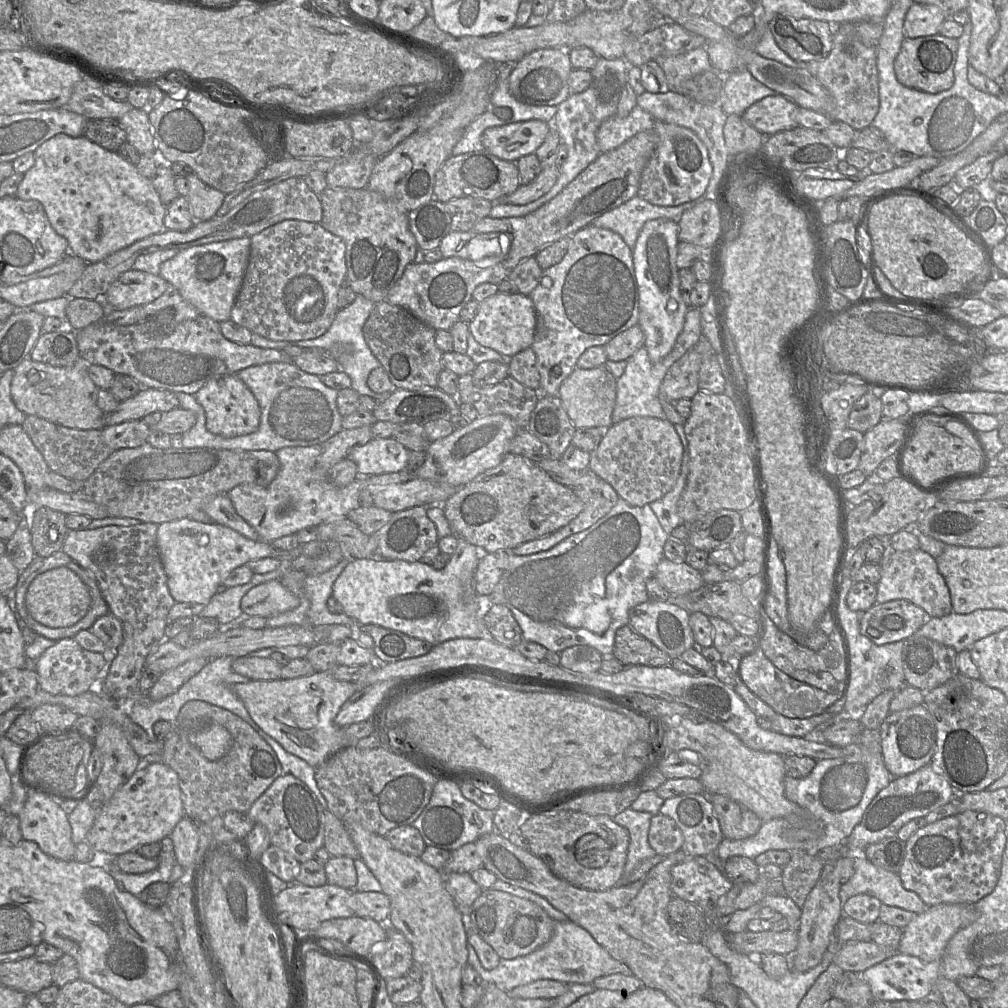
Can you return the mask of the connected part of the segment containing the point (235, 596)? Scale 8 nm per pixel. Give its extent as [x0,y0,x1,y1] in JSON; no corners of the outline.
[199,582,252,626]

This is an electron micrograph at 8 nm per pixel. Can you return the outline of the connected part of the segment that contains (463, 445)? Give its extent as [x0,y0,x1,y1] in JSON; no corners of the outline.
[413,414,520,488]

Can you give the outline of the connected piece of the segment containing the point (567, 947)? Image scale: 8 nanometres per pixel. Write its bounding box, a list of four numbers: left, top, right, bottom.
[467,920,633,992]

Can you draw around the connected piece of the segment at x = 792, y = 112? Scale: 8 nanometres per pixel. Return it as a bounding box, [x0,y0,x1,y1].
[741,93,798,136]

